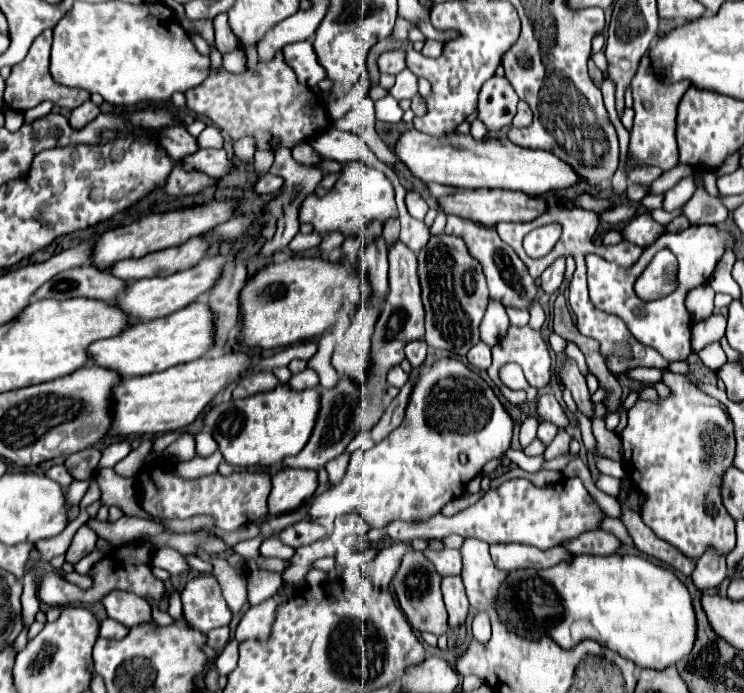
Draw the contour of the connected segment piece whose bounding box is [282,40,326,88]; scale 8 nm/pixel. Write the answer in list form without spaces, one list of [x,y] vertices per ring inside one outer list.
[[[310,40],[294,42],[290,46],[284,46],[282,54],[284,54],[286,64],[296,72],[300,84],[306,84],[308,88],[314,88],[320,80],[326,78],[326,70],[320,66]]]

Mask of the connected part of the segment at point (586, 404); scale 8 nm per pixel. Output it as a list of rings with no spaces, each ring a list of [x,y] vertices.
[[[566,358],[566,360],[562,362],[562,368],[560,368],[558,376],[560,376],[562,386],[568,388],[568,390],[572,392],[572,396],[574,396],[578,408],[580,408],[586,416],[592,418],[592,402],[590,402],[590,394],[588,394],[588,388],[586,388],[586,380],[584,380],[584,376],[582,376],[582,372],[578,370],[576,360]]]

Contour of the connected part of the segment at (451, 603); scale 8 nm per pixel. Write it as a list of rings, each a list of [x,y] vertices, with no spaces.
[[[448,576],[442,580],[442,594],[448,610],[448,626],[460,628],[468,616],[468,598],[460,576]]]

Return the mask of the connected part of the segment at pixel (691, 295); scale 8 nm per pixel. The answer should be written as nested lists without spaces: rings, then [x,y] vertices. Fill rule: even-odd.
[[[702,284],[702,286],[696,286],[688,292],[686,296],[686,308],[690,310],[690,316],[694,322],[706,318],[712,314],[714,310],[714,290],[710,284]]]

